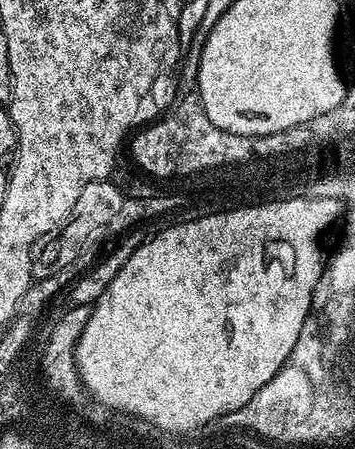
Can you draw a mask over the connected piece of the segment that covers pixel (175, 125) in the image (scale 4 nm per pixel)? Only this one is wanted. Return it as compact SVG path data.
M194 96L183 97L174 102L162 117L140 128L130 138L131 157L151 177L164 179L168 173L184 173L199 169L199 166L216 165L220 161L239 161L248 154L258 153L294 153L303 151L303 143L308 140L304 127L286 129L280 133L270 133L264 137L246 137L229 131L221 131L205 115L203 106Z

